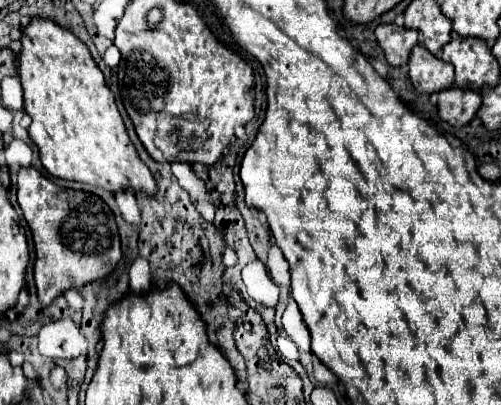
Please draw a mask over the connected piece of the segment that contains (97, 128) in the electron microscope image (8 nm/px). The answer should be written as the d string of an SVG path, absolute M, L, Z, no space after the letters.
M32 18L24 28L20 38L22 50L18 54L18 76L24 90L24 110L32 118L28 134L32 142L40 150L40 160L44 168L58 178L66 180L80 180L94 186L100 186L110 192L118 190L134 190L156 194L156 182L148 170L148 166L140 160L122 116L116 108L114 94L106 86L102 70L90 56L88 46L76 38L68 28L62 28L50 18Z

